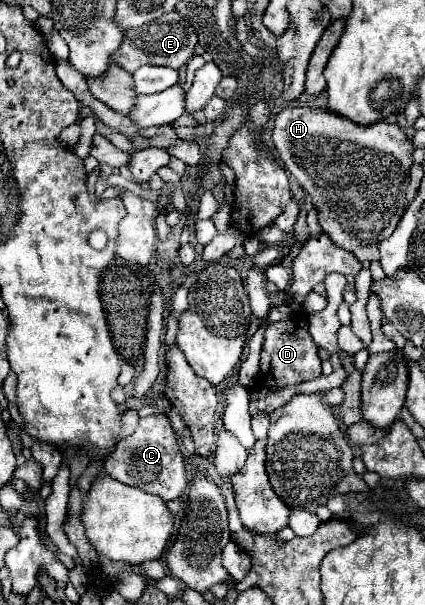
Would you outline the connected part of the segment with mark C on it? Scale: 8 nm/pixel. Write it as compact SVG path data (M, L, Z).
M150 415L140 419L138 429L130 437L118 441L114 453L104 461L104 469L112 479L118 479L120 483L138 487L146 493L154 493L162 497L162 501L170 501L180 497L188 487L184 463L186 459L178 451L178 443L168 417Z

